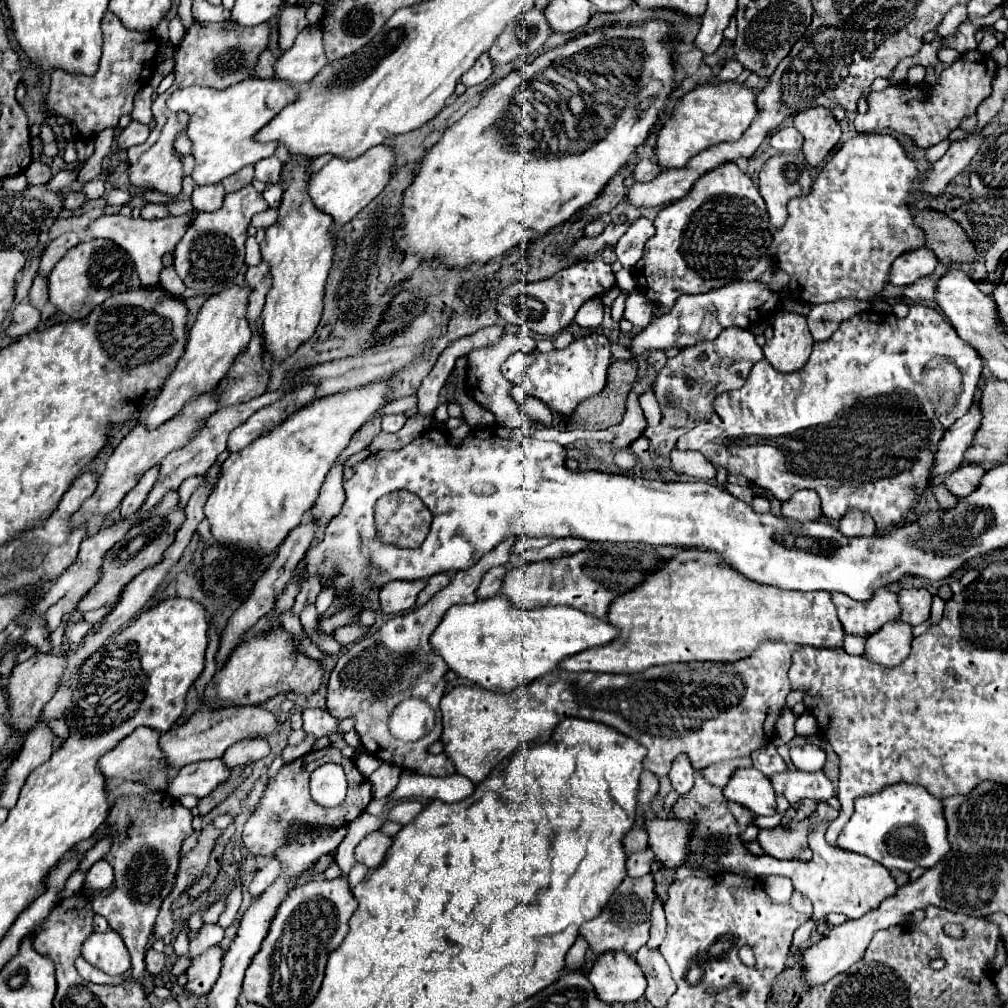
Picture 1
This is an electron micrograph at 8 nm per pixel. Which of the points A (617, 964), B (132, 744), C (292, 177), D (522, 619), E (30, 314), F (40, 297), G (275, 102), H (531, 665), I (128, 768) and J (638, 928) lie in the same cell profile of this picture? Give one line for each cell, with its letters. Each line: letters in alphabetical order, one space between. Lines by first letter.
A
B I
C
D H
E
F
G
J

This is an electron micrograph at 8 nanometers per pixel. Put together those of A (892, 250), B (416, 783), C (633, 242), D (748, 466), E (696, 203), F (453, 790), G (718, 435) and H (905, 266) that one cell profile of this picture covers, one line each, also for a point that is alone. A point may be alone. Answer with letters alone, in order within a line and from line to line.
A
B F
C
D G
E
H

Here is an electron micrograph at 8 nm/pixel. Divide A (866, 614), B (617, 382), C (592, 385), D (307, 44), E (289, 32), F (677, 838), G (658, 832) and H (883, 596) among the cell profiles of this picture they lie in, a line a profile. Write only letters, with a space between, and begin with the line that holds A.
A H
B
C
D
E
F G

